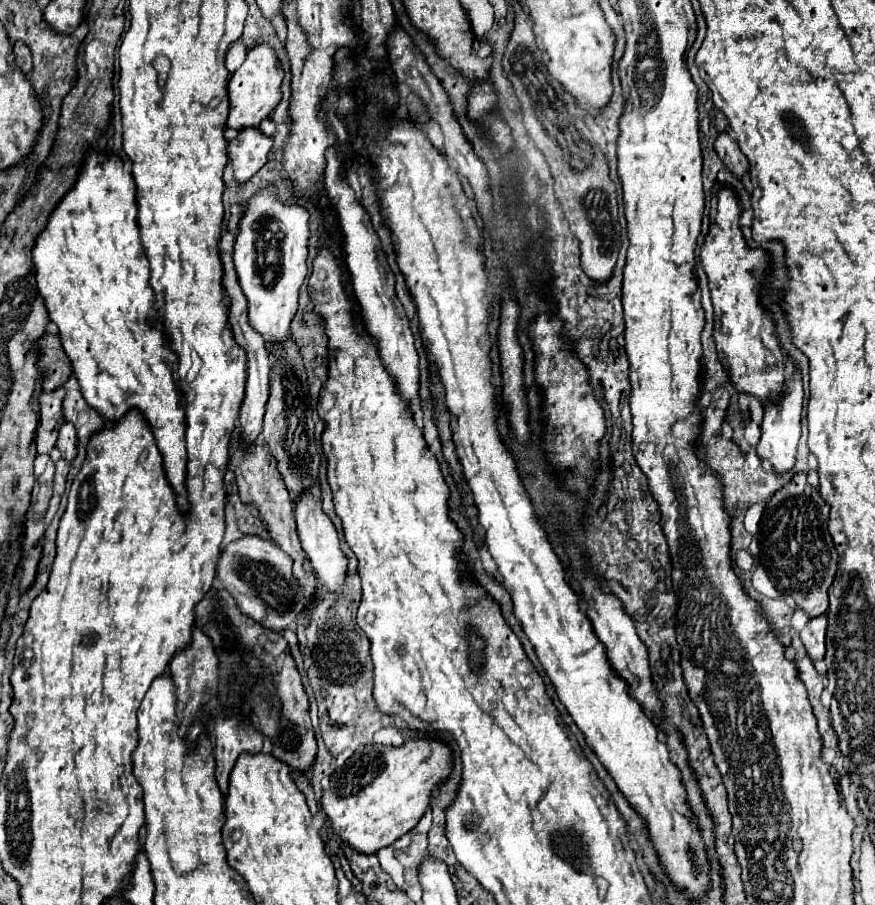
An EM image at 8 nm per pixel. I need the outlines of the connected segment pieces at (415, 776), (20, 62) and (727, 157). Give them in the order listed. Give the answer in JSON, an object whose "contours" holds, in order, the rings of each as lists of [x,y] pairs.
{"contours":[[[[410,740],[398,748],[368,744],[364,750],[354,752],[346,760],[346,764],[330,776],[330,786],[322,792],[320,804],[332,824],[332,832],[340,842],[346,842],[352,850],[358,850],[362,854],[374,854],[380,848],[394,844],[400,836],[404,836],[418,824],[418,820],[428,810],[432,790],[442,778],[450,774],[450,768],[450,748],[438,740]]],[[[16,42],[16,44],[14,44],[14,54],[16,54],[16,66],[18,66],[24,74],[32,72],[32,54],[30,54],[28,46],[22,44],[22,42]]],[[[718,132],[716,142],[714,142],[714,150],[722,158],[722,162],[736,174],[736,178],[742,178],[742,174],[748,170],[748,160],[740,152],[738,144],[734,142],[734,138],[728,132]]]]}

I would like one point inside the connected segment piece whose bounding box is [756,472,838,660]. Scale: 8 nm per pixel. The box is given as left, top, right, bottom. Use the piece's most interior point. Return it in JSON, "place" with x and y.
{"place":[796,550]}

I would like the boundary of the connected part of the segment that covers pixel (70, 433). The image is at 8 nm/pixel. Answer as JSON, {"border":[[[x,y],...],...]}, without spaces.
{"border":[[[64,422],[64,424],[60,426],[56,448],[60,450],[60,454],[62,454],[64,460],[70,462],[70,460],[76,458],[76,430],[74,430],[74,424]]]}

